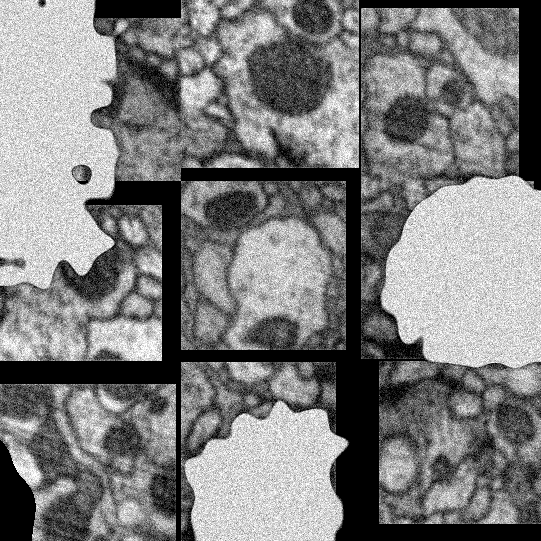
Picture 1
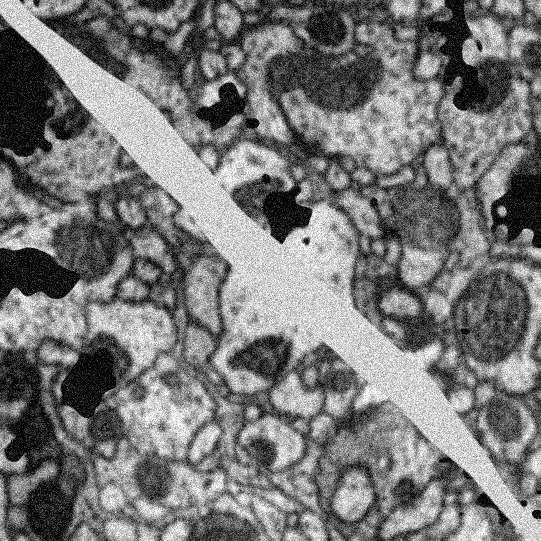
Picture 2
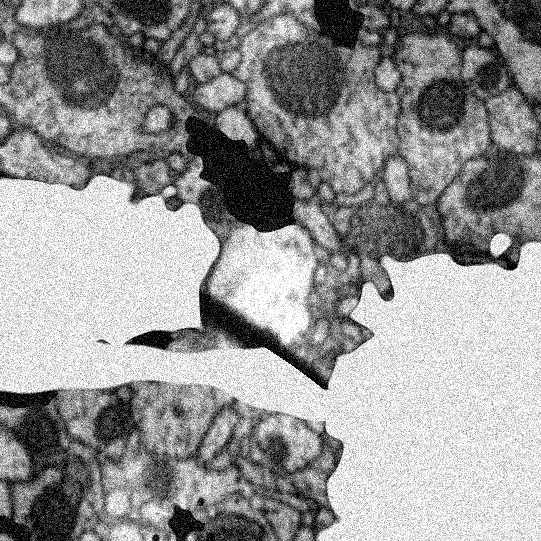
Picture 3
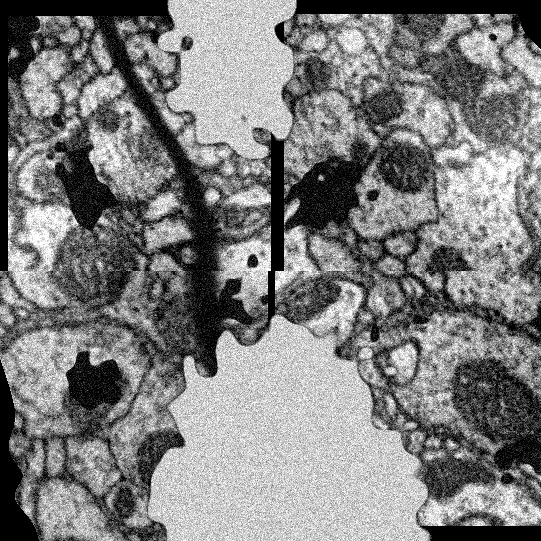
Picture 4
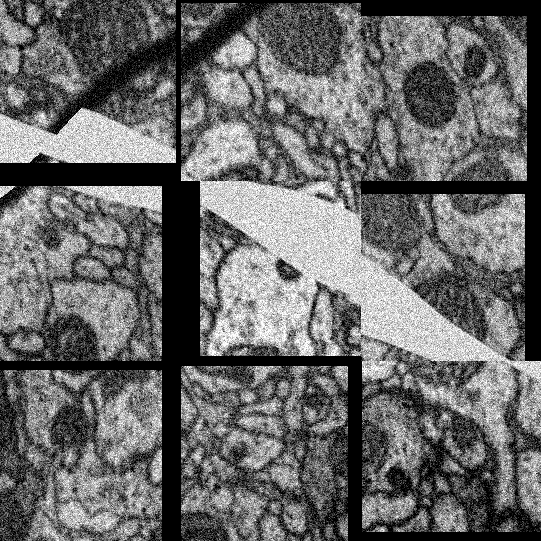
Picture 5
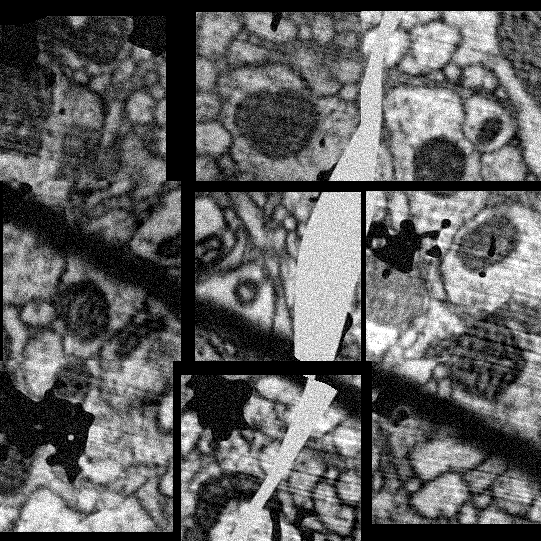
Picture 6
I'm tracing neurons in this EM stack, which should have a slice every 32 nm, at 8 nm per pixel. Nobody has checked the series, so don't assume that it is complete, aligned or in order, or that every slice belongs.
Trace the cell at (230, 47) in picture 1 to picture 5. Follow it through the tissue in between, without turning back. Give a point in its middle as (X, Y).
(330, 61)

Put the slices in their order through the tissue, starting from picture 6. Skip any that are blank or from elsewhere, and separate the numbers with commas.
6, 5, 4, 3, 2, 1

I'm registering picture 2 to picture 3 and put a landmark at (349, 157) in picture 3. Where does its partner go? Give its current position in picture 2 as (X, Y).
(385, 141)

